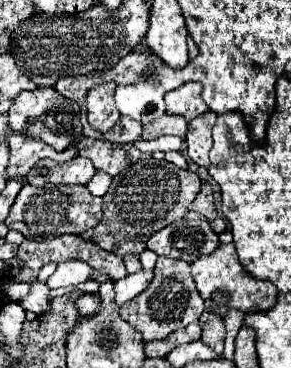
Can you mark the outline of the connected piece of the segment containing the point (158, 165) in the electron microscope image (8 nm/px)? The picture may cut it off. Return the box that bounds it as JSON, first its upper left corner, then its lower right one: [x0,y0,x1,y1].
[80,160,202,258]

